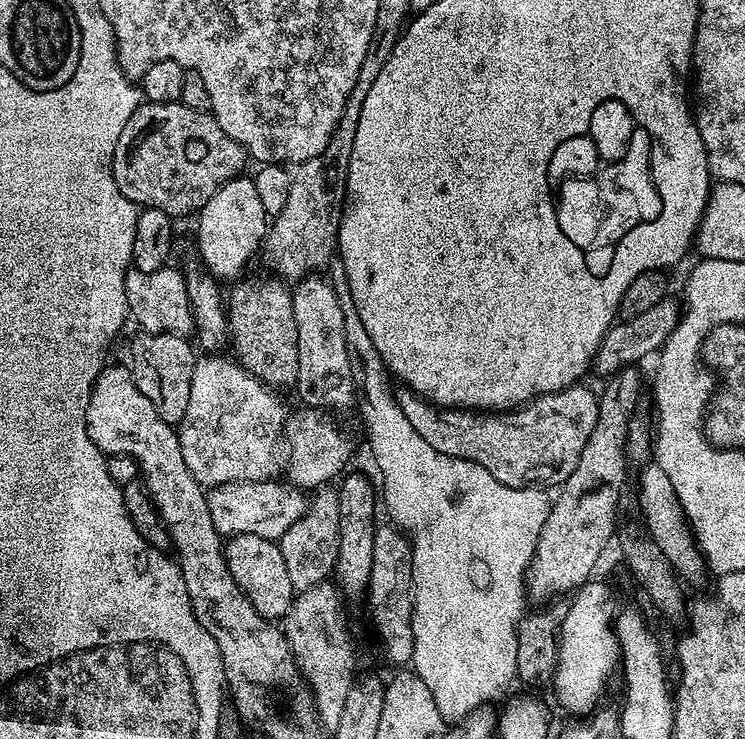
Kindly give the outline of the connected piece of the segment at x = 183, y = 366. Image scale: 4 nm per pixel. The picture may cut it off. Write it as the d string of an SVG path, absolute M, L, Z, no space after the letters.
M145 332L132 340L132 381L138 390L158 410L158 418L162 422L176 426L186 414L186 406L190 403L190 378L194 378L194 366L197 353L192 353L191 339L178 336L175 332Z

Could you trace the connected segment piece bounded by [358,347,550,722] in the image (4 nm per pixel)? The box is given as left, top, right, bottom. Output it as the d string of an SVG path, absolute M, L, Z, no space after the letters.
M373 347L367 349L364 358L358 362L358 372L362 377L362 399L358 404L358 413L364 419L364 428L368 431L368 448L372 451L372 460L376 463L376 468L380 471L380 480L378 479L378 488L382 493L382 504L388 507L388 516L393 525L405 533L412 546L412 629L414 630L414 654L412 655L410 664L416 672L418 678L422 678L426 682L427 689L430 690L434 703L438 706L438 711L444 721L462 722L475 708L485 707L508 683L517 679L516 675L516 659L518 651L518 642L516 641L517 625L525 615L526 609L526 589L524 586L524 576L528 572L528 563L532 561L532 555L536 549L538 542L538 534L542 534L542 526L548 517L550 507L550 496L547 491L541 490L539 487L530 488L511 488L502 482L498 482L498 478L494 478L494 474L490 474L490 470L482 470L482 466L478 466L469 460L462 458L450 458L450 454L438 454L438 450L434 450L434 446L430 446L430 442L418 435L418 430L414 430L414 426L410 426L410 421L406 419L406 414L402 414L402 408L398 406L393 388L390 388L390 373L384 365L383 358L378 354L378 350Z

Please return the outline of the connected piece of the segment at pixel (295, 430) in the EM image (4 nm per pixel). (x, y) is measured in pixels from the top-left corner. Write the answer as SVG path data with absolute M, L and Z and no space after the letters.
M304 406L301 409L294 413L291 411L284 421L284 435L282 438L285 445L290 446L286 466L288 477L286 478L293 487L310 492L331 483L332 478L337 479L349 467L347 464L348 459L352 456L352 440L334 421L330 420L332 418L323 409L311 406Z

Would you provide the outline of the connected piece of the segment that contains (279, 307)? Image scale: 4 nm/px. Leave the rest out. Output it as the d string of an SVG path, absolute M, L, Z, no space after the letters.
M263 274L264 276L252 276L247 278L240 278L231 285L232 293L227 293L226 296L226 315L228 317L228 334L230 337L230 348L234 353L235 359L238 361L240 367L245 368L248 373L254 378L258 378L262 383L267 384L273 390L281 390L280 388L291 389L295 385L298 378L298 326L294 326L294 306L292 305L292 294L289 285L285 281L277 278L272 274Z

